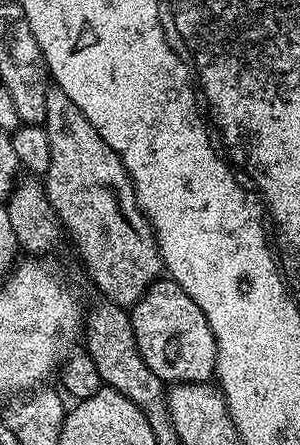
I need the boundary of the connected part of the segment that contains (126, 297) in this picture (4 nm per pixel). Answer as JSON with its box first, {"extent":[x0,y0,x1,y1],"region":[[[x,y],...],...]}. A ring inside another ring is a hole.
{"extent":[43,86,163,310],"region":[[[50,86],[47,90],[47,114],[43,126],[51,142],[51,166],[45,172],[43,183],[47,198],[61,220],[61,227],[68,239],[69,236],[73,239],[94,286],[101,291],[98,293],[112,304],[126,310],[132,309],[163,272],[161,251],[153,236],[153,226],[137,204],[133,179],[127,174],[121,155],[111,150],[103,138],[99,138],[99,130],[87,122],[87,114],[83,114],[83,110],[79,110],[79,106],[75,106],[75,102],[71,102],[71,98],[67,98],[59,87]]]}

